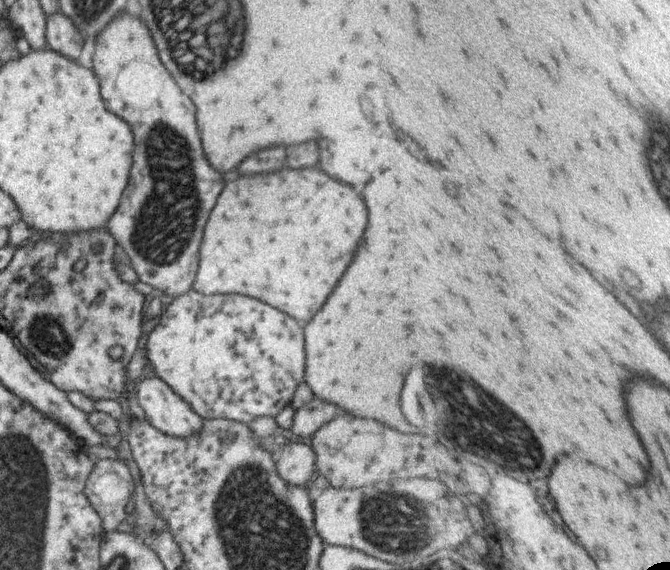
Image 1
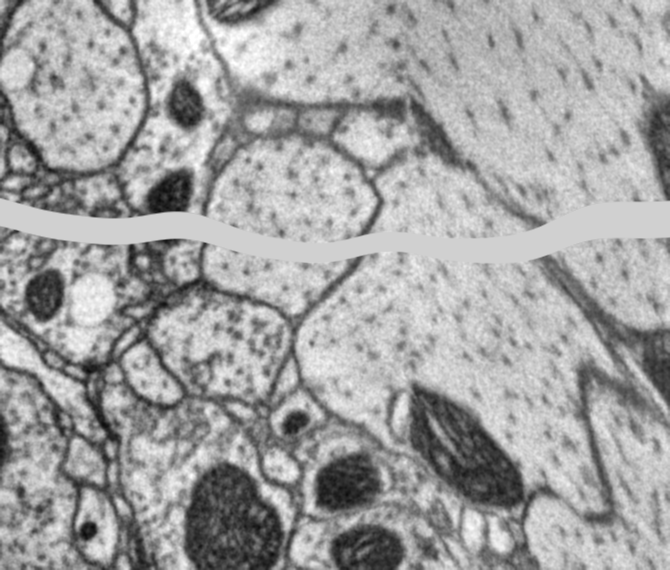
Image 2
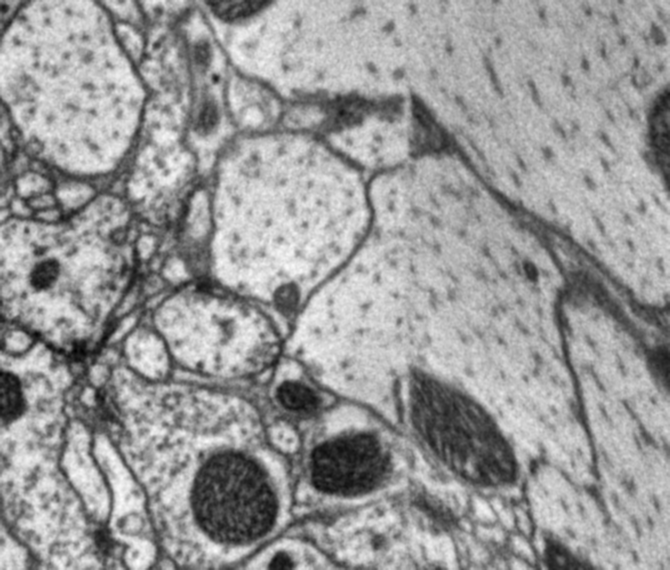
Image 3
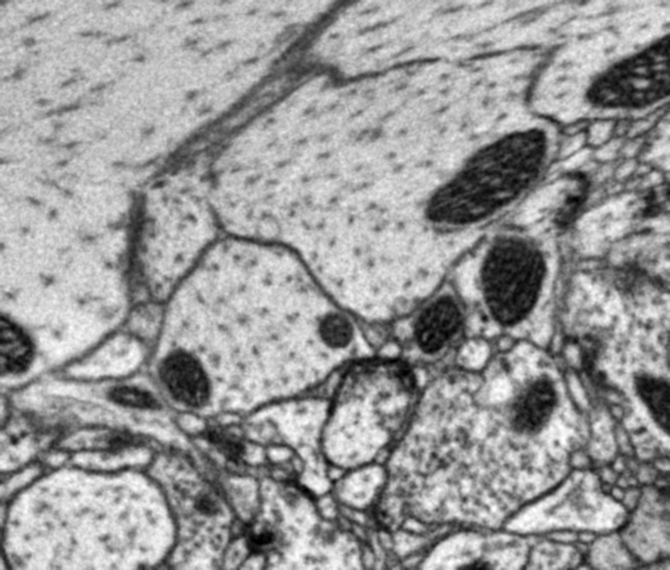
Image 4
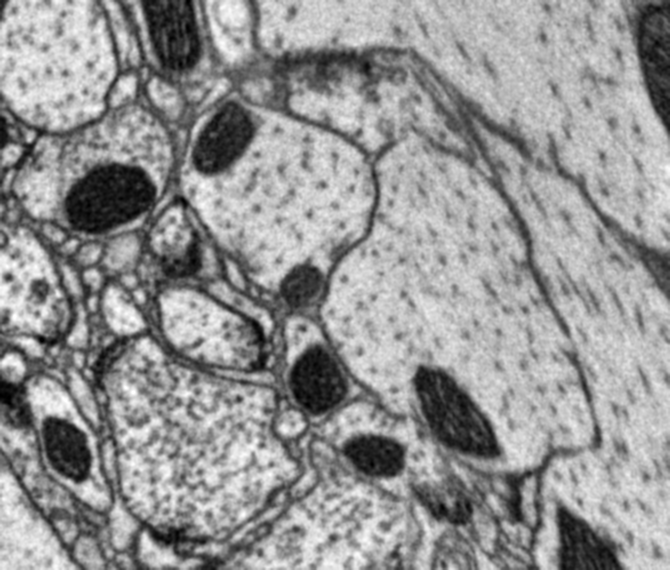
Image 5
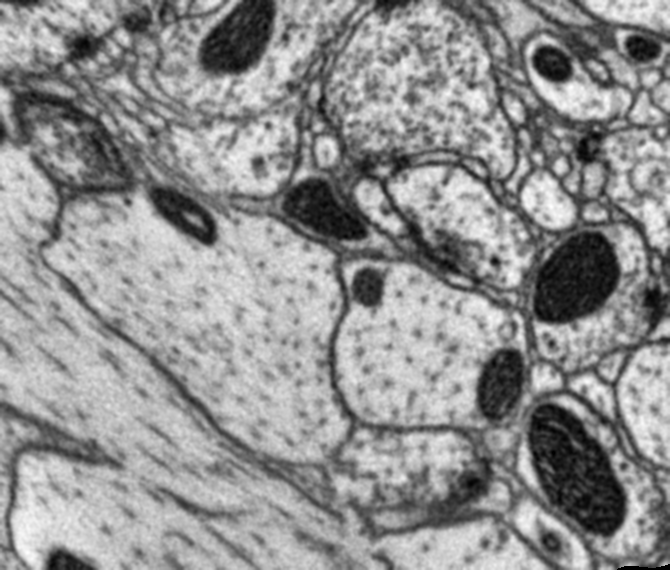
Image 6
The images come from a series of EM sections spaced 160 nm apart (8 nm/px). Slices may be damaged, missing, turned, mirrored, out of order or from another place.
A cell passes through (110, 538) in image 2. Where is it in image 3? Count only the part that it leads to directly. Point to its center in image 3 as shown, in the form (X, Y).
(83, 475)

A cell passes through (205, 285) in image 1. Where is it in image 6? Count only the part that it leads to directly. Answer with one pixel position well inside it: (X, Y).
(411, 350)

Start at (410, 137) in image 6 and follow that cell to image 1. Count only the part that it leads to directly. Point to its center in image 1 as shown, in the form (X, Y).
(244, 534)

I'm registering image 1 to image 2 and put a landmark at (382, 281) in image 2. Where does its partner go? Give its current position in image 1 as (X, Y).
(380, 267)

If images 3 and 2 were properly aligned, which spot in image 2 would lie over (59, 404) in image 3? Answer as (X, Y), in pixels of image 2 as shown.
(59, 413)

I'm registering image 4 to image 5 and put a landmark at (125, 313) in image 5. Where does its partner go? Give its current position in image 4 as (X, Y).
(338, 497)

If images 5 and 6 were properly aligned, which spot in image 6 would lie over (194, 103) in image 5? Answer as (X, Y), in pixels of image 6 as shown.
(532, 404)

